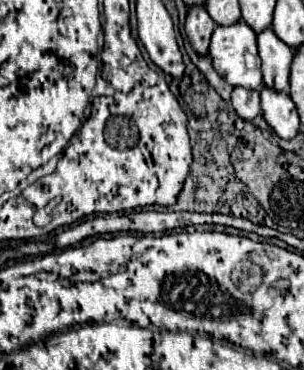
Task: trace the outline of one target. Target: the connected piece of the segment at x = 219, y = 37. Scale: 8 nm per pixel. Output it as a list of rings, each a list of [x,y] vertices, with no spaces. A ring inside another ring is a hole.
[[[236,21],[234,25],[218,25],[210,37],[208,55],[212,59],[212,65],[216,73],[228,81],[232,87],[246,87],[246,89],[258,89],[262,85],[262,71],[258,61],[258,47],[256,47],[256,33],[246,25],[246,21]]]

